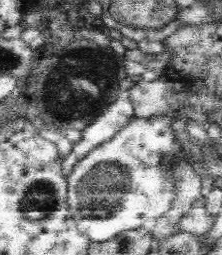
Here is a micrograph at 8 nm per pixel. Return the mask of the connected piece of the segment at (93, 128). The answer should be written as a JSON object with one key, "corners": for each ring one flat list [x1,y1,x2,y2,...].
{"corners":[[120,92,115,101,81,131,81,138,74,143,72,151,62,160,62,174,68,178,84,157,102,143,108,142,131,122,134,107,126,93]]}

